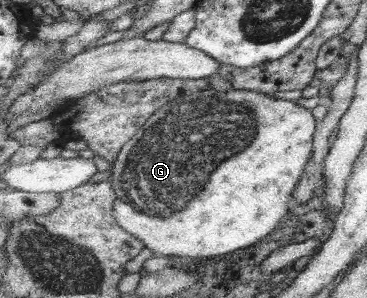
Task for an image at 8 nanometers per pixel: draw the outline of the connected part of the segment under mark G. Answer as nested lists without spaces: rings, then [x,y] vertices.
[[[213,87],[206,91],[198,91],[192,95],[183,96],[174,103],[160,108],[145,124],[138,134],[124,147],[114,161],[110,180],[113,183],[117,200],[115,201],[115,218],[124,229],[135,235],[146,248],[156,256],[193,257],[194,260],[218,257],[226,253],[234,253],[239,249],[250,247],[267,239],[278,223],[288,215],[289,207],[293,207],[294,191],[306,172],[306,167],[314,153],[316,129],[319,122],[312,115],[311,109],[302,107],[293,100],[284,100],[270,96],[270,93],[248,91],[232,87],[224,92]]]

